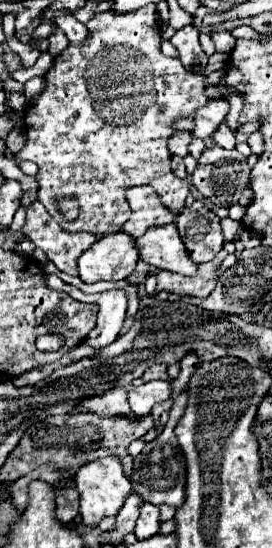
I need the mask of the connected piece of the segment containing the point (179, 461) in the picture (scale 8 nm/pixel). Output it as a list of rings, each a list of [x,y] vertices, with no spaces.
[[[187,387],[177,395],[177,399],[173,401],[171,413],[169,413],[169,421],[165,423],[165,429],[161,431],[161,435],[145,445],[145,451],[133,461],[133,475],[129,477],[133,491],[141,493],[141,497],[147,503],[153,505],[171,505],[171,507],[179,507],[185,501],[185,455],[179,449],[177,437],[173,433],[173,429],[177,427],[183,411],[187,407]]]

